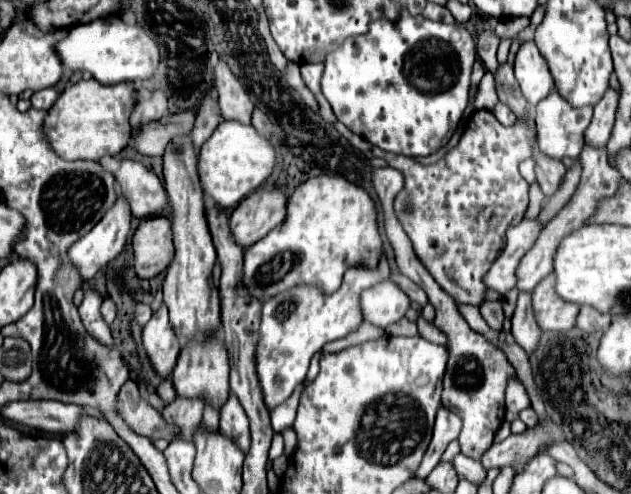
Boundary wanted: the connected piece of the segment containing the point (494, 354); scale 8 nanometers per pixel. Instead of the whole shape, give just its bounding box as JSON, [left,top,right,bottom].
[372,166,514,460]

